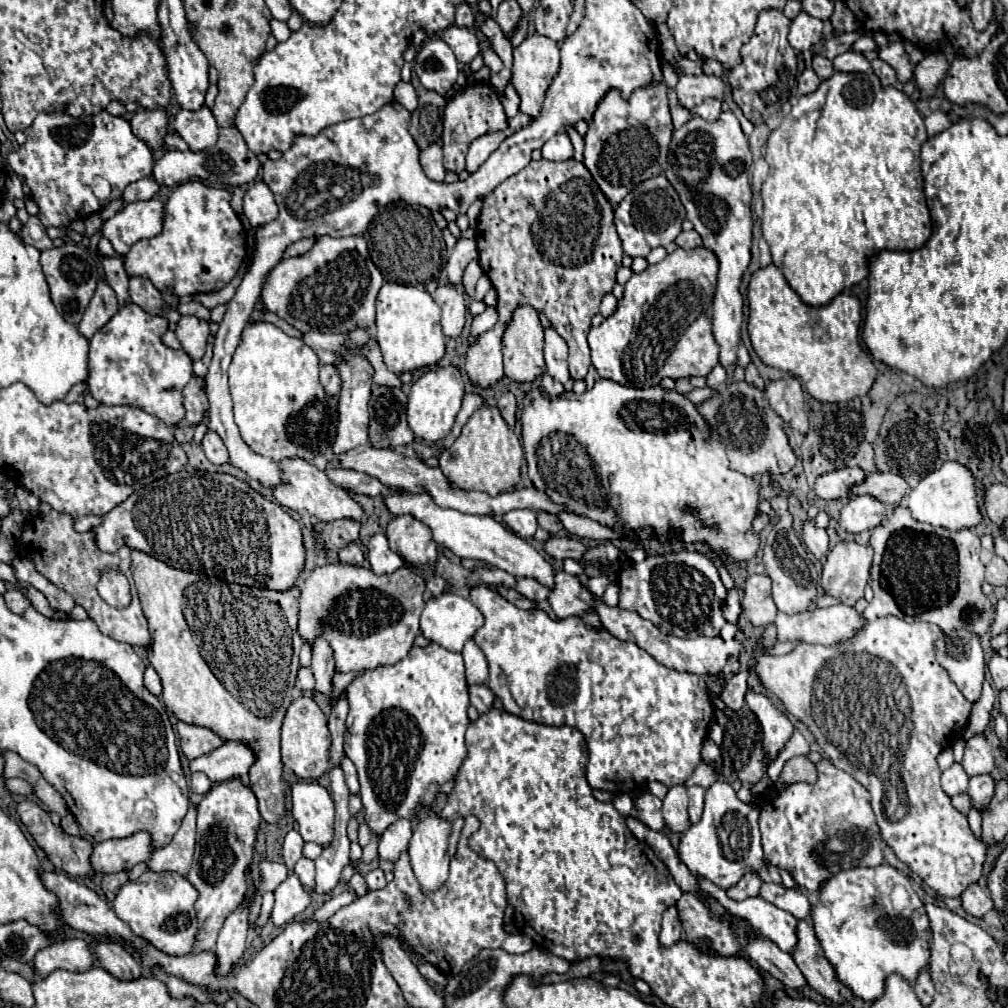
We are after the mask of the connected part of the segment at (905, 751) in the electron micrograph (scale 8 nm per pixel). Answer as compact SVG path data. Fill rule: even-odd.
M887 615L867 621L857 635L847 641L829 647L799 643L787 655L761 655L757 661L751 659L749 669L783 701L789 713L811 729L833 765L849 771L871 793L877 825L895 855L937 895L957 897L969 883L979 881L987 845L973 837L967 817L951 805L949 795L945 795L939 785L941 769L937 755L943 747L951 747L963 737L971 713L971 703L961 695L947 669L943 669L935 657L935 641L941 635L943 631L933 623L907 623Z

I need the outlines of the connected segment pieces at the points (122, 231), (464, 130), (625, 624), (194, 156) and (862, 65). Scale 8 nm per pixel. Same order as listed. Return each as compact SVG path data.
M157 197L149 201L133 201L115 217L105 221L101 233L113 245L113 249L125 255L131 245L139 239L155 237L163 231L163 217L165 217L165 203Z
M471 85L461 95L447 101L443 111L443 153L445 153L445 169L461 173L465 171L465 155L469 149L469 143L475 141L481 135L495 133L507 129L507 117L503 111L503 105L499 101L499 95L491 85Z
M603 601L597 603L597 615L601 617L601 623L605 625L605 629L621 639L621 641L633 641L637 643L641 649L645 649L649 655L653 655L659 663L665 663L667 667L677 667L677 671L693 671L697 675L705 675L705 673L719 673L721 667L725 665L725 661L729 657L738 657L741 644L735 639L723 640L720 636L713 637L697 637L697 639L679 639L675 635L667 635L661 633L653 623L641 619L637 613L633 611L625 611L621 607L607 607Z
M225 127L219 129L219 141L217 145L193 153L193 151L167 151L159 161L155 161L151 177L159 183L159 185L179 185L183 181L189 181L191 177L197 177L201 181L205 181L211 187L235 187L235 185L247 185L253 183L257 173L261 169L261 163L257 161L257 157L249 151L243 135L237 131L237 127Z
M847 51L843 55L837 55L833 59L833 65L835 65L835 71L847 71L847 73L861 73L871 67L869 61L863 57L863 53L857 53L857 51Z

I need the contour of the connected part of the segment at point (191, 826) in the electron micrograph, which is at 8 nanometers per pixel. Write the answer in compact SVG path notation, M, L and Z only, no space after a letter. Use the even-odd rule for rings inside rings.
M191 805L171 843L157 849L147 861L151 871L175 871L183 877L187 875L195 847L195 819L197 819L197 811Z

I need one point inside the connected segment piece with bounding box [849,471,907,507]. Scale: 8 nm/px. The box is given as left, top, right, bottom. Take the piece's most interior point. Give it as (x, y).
(890, 488)

